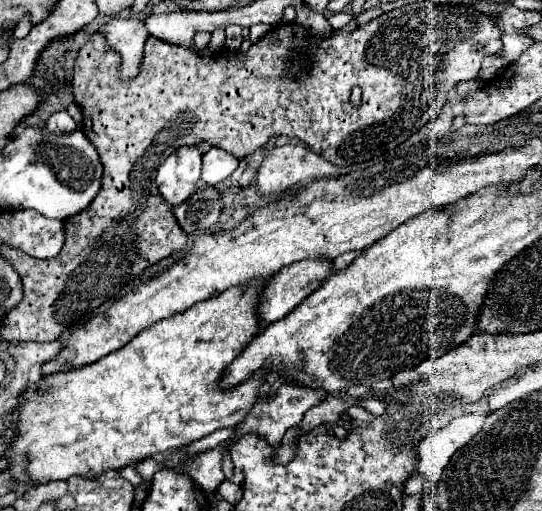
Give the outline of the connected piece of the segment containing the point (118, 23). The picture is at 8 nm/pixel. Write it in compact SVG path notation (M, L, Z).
M112 16L98 28L98 32L106 38L108 48L114 48L116 52L122 54L120 78L122 80L134 78L142 62L142 46L148 38L148 30L144 28L144 24L134 18Z

